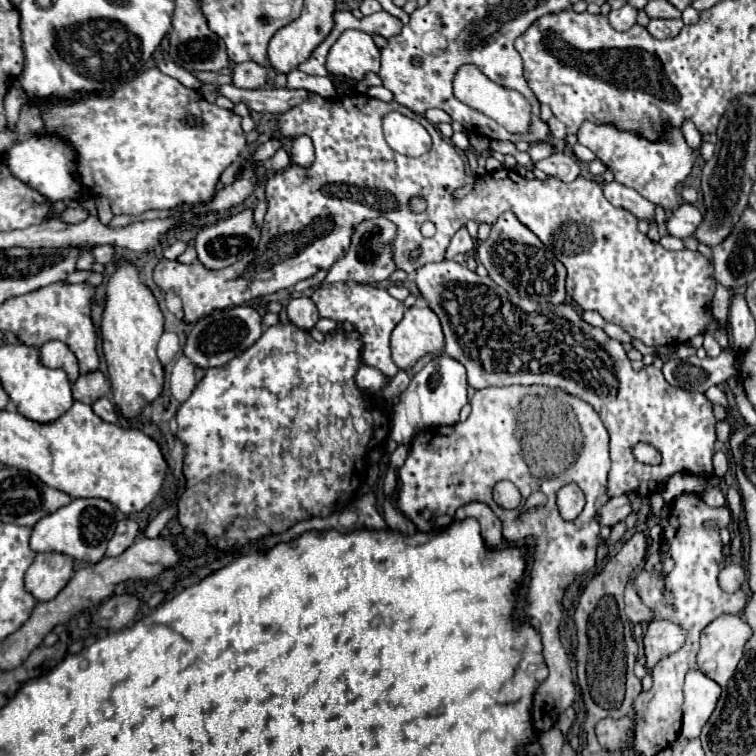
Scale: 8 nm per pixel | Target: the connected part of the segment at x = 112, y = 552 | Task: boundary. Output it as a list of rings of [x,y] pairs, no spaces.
[[[122,519],[116,527],[114,537],[108,541],[108,549],[106,549],[106,557],[118,557],[120,553],[124,553],[136,539],[138,535],[138,525],[132,519]]]

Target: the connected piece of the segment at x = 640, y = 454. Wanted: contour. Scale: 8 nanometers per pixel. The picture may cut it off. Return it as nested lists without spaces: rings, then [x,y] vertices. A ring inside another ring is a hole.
[[[644,443],[636,445],[634,447],[634,455],[642,463],[660,463],[660,455],[658,455],[658,451],[652,445],[644,445]]]

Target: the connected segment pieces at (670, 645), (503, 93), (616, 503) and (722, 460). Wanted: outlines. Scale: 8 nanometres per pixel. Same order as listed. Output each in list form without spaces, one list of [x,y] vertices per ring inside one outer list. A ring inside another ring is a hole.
[[[656,619],[648,623],[646,633],[644,633],[644,655],[646,655],[646,667],[652,669],[656,661],[666,659],[668,655],[676,653],[678,649],[684,647],[686,641],[684,629],[676,625],[674,621],[664,621]]]
[[[472,63],[460,65],[460,69],[456,71],[454,95],[456,95],[458,101],[462,101],[464,105],[468,105],[468,107],[492,118],[498,125],[506,127],[510,133],[524,133],[528,129],[528,123],[530,123],[530,103],[528,103],[528,99],[514,89],[506,89],[502,85],[496,85],[496,83],[488,81],[488,77]]]
[[[620,495],[620,497],[612,497],[600,511],[598,511],[598,523],[600,525],[616,525],[618,521],[626,519],[632,513],[632,505],[628,495]]]
[[[717,451],[713,456],[714,474],[720,478],[724,477],[728,470],[728,458],[722,451]]]

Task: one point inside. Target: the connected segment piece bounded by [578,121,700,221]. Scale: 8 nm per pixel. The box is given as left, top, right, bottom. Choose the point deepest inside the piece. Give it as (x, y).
(655, 169)

